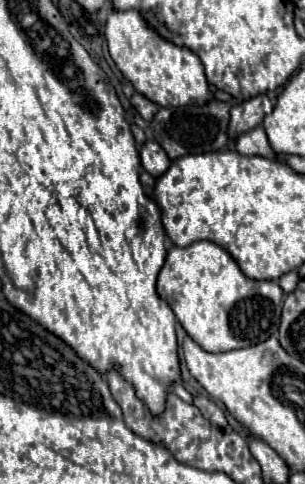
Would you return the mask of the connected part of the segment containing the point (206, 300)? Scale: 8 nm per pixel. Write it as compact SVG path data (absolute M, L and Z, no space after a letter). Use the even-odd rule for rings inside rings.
M196 241L188 247L172 247L168 251L168 257L164 261L164 267L158 275L158 295L172 307L174 315L178 317L180 325L186 329L186 333L204 349L210 353L222 353L232 351L240 347L250 347L256 343L266 341L274 333L278 333L280 325L280 311L282 311L282 295L284 291L276 281L256 281L246 277L238 263L216 243L212 241ZM174 275L178 279L178 295L174 301Z

